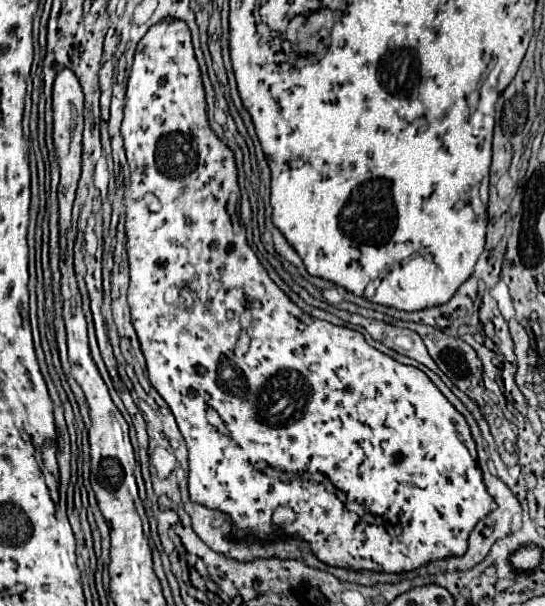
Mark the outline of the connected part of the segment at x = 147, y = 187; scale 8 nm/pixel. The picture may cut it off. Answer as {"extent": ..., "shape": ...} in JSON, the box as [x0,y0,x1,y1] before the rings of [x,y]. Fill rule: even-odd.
{"extent":[122,20,496,574],"shape":[[[160,20],[158,24],[150,26],[150,30],[138,42],[138,48],[136,48],[136,54],[134,54],[134,64],[132,64],[130,78],[128,78],[128,92],[125,95],[122,138],[124,138],[126,158],[128,158],[128,164],[130,164],[130,186],[124,192],[124,202],[126,202],[126,238],[128,238],[126,248],[128,248],[130,274],[128,304],[131,320],[134,328],[136,328],[138,340],[142,344],[142,352],[146,356],[150,382],[158,390],[158,394],[166,400],[172,414],[176,416],[178,428],[180,428],[180,432],[186,440],[188,450],[190,450],[190,458],[188,458],[190,500],[194,500],[196,504],[202,504],[206,508],[220,510],[220,512],[228,514],[230,522],[232,522],[230,536],[228,536],[230,540],[258,540],[262,544],[270,542],[270,538],[278,540],[276,534],[270,528],[272,512],[278,506],[290,506],[296,514],[296,520],[292,524],[284,526],[282,536],[288,536],[288,538],[294,536],[294,538],[300,538],[300,540],[308,542],[314,556],[320,562],[324,562],[326,566],[336,566],[336,568],[346,568],[346,570],[370,570],[370,572],[402,574],[402,572],[416,570],[416,568],[426,566],[426,564],[436,562],[436,560],[444,560],[444,558],[450,558],[450,556],[462,556],[466,552],[468,536],[474,530],[474,526],[478,524],[478,520],[482,520],[482,516],[490,514],[496,508],[494,498],[488,494],[488,490],[484,486],[482,470],[478,468],[478,458],[476,458],[476,442],[472,440],[470,426],[468,426],[466,418],[448,402],[448,398],[434,386],[434,382],[420,368],[404,366],[404,364],[396,362],[394,358],[382,354],[380,350],[372,348],[358,330],[350,330],[350,328],[344,328],[344,326],[334,326],[326,320],[310,318],[304,310],[300,310],[266,274],[258,256],[254,254],[254,250],[246,242],[246,232],[242,232],[242,230],[234,232],[234,226],[230,224],[230,216],[226,216],[226,204],[228,204],[228,196],[232,192],[232,184],[238,184],[238,170],[236,170],[236,162],[234,162],[234,152],[212,132],[212,128],[208,124],[202,76],[200,76],[200,68],[198,68],[198,62],[196,62],[196,56],[194,56],[190,30],[186,28],[186,24],[182,24],[182,20]],[[148,194],[156,196],[156,200],[160,202],[158,212],[148,210],[148,204],[146,204]],[[212,282],[220,282],[220,290],[216,292],[214,298],[208,296],[208,288],[210,288]],[[244,304],[252,306],[250,308],[252,322],[246,330],[246,334],[250,338],[250,348],[248,348],[246,354],[238,356],[234,352],[234,348],[236,348],[236,342],[242,334],[242,326],[240,326],[238,316],[244,312]],[[204,394],[210,396],[208,404],[212,404],[212,408],[218,410],[226,430],[232,436],[232,442],[226,440],[226,436],[220,436],[220,432],[206,422]],[[258,460],[264,460],[270,468],[280,470],[284,474],[294,474],[294,476],[302,474],[302,472],[324,474],[336,490],[342,490],[346,494],[346,500],[358,502],[364,508],[364,512],[368,512],[376,518],[382,518],[384,522],[388,522],[392,526],[402,526],[402,534],[392,538],[386,532],[384,526],[360,522],[360,518],[354,512],[344,510],[344,502],[338,500],[336,494],[326,494],[324,486],[320,486],[312,480],[304,482],[300,478],[294,478],[292,482],[280,482],[278,478],[270,478],[266,474],[256,472],[252,468],[252,462],[258,462]]]}

